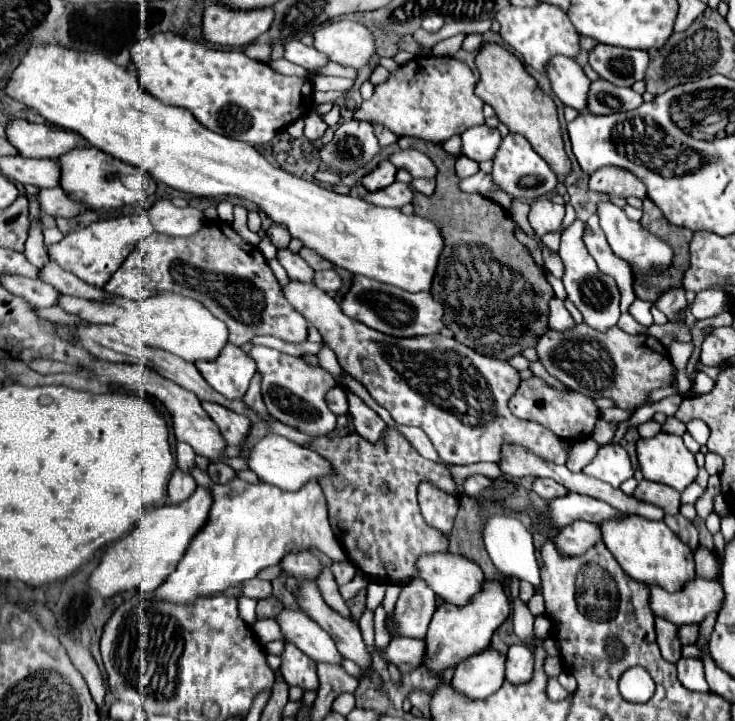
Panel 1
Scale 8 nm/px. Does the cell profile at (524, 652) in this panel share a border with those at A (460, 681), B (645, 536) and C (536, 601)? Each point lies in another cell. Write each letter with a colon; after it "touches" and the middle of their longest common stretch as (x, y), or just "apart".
A: touches (504, 666)
B: apart
C: apart

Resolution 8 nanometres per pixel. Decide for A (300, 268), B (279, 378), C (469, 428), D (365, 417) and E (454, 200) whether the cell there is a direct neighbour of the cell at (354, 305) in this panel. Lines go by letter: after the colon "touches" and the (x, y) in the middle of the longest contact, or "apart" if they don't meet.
A: apart
B: apart
C: touches (381, 331)
D: apart
E: touches (439, 303)

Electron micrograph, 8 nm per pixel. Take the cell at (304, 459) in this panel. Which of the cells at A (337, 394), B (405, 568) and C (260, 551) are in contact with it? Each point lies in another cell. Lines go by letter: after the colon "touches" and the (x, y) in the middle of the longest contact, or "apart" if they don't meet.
A: apart
B: touches (321, 457)
C: touches (288, 490)

